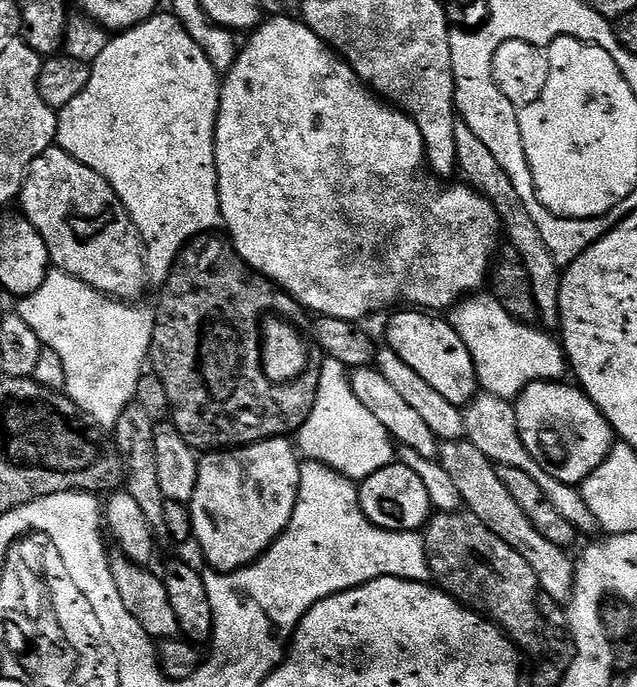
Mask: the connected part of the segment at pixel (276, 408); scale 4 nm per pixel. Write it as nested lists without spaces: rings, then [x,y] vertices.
[[[205,234],[197,236],[190,241],[186,247],[180,251],[180,257],[176,260],[176,265],[172,271],[167,273],[164,284],[164,293],[160,296],[160,308],[155,309],[156,325],[152,335],[152,351],[150,353],[151,371],[162,378],[162,386],[166,386],[166,394],[170,398],[172,407],[170,409],[171,423],[176,425],[176,429],[182,434],[182,438],[190,447],[197,450],[227,450],[230,448],[243,448],[246,444],[256,444],[259,440],[270,440],[274,436],[281,435],[287,426],[288,420],[303,417],[310,407],[310,390],[318,386],[318,375],[304,374],[292,383],[275,384],[268,380],[264,372],[261,360],[261,327],[262,321],[269,314],[275,313],[275,308],[293,307],[294,301],[287,292],[277,288],[276,283],[266,279],[261,272],[255,272],[247,262],[245,262],[236,249],[232,247],[227,239],[219,240],[219,235]]]

